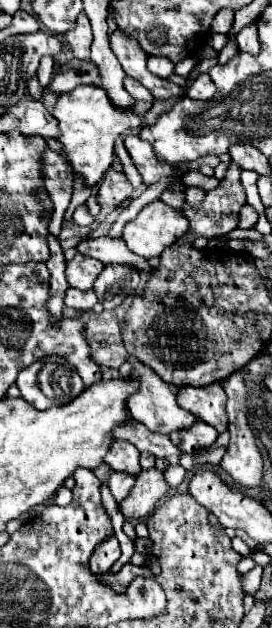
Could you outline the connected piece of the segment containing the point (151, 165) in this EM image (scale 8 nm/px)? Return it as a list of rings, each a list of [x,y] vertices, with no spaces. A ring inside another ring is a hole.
[[[128,136],[124,140],[126,144],[126,150],[134,162],[134,166],[138,168],[142,180],[150,186],[154,182],[158,182],[162,176],[170,176],[174,174],[174,168],[172,166],[166,166],[166,164],[160,164],[152,152],[152,146],[144,140],[140,140],[138,136]]]

